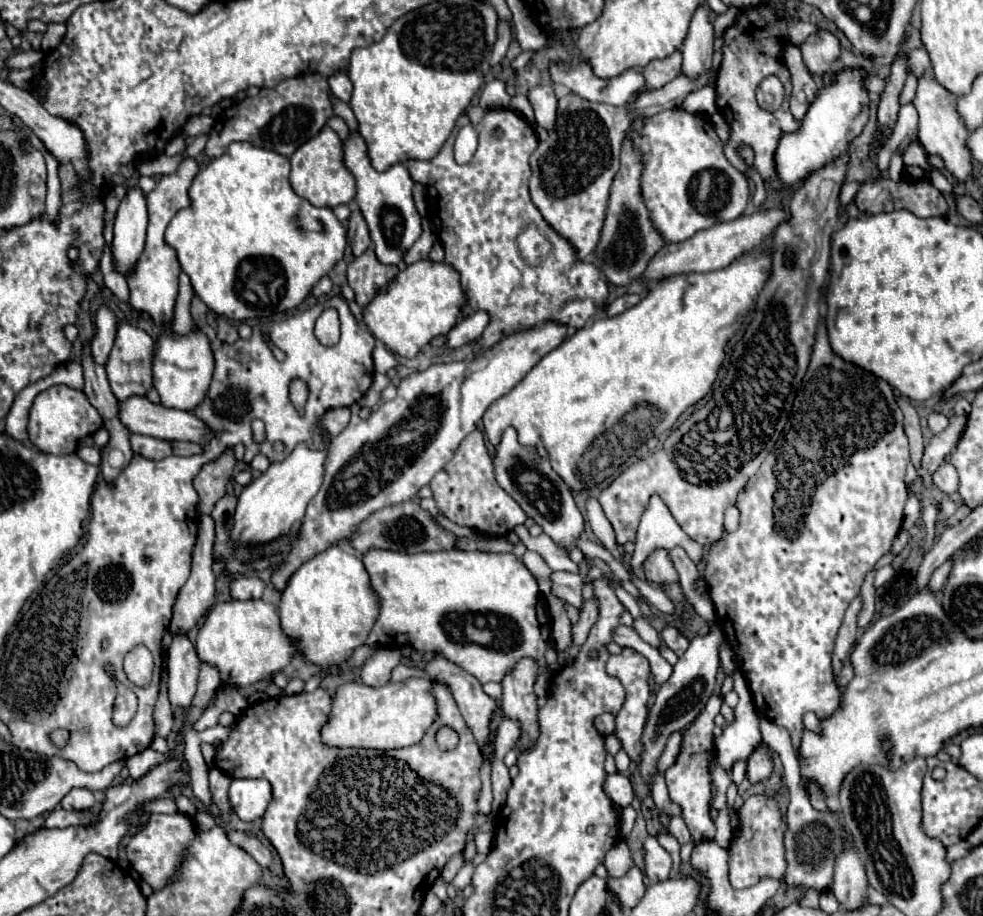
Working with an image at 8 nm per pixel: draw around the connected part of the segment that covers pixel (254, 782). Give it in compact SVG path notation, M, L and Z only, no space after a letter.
M233 779L229 787L229 801L241 821L263 817L273 799L271 783L265 779Z

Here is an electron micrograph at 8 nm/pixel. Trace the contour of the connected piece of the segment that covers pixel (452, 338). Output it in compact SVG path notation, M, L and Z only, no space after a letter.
M475 311L475 313L469 313L463 321L459 321L449 333L447 333L447 341L445 341L445 347L447 349L455 349L455 347L461 347L465 343L475 343L485 327L489 325L489 315L485 311Z

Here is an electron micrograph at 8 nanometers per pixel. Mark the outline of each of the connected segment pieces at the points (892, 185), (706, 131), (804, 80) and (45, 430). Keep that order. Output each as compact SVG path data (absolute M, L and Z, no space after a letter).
M879 179L879 181L865 181L855 197L855 205L859 207L859 211L863 213L883 213L883 211L895 211L895 209L907 209L911 213L915 213L917 217L943 217L947 213L947 201L941 195L941 191L937 191L929 181L921 179L915 183L907 183L907 181L891 181L891 179Z
M681 107L647 117L641 129L631 133L631 143L641 155L641 195L651 211L653 227L665 243L681 243L697 231L743 215L749 185L723 155L723 141L707 117L687 113Z
M785 45L785 65L791 71L791 113L797 121L803 119L803 115L807 113L811 101L817 95L817 85L813 81L813 77L809 75L807 67L803 63L800 49L796 45Z
M47 389L35 397L29 409L29 443L45 453L69 455L69 453L75 453L77 443L83 437L95 433L101 425L103 425L101 415L89 403L83 391Z

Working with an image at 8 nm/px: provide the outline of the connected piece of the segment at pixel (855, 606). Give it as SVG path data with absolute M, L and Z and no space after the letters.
M857 597L847 613L845 613L845 619L843 619L843 625L839 629L839 635L835 639L835 649L833 649L833 675L839 677L839 671L845 663L845 659L849 657L851 649L853 649L853 643L855 643L855 633L857 633L857 613L861 609L861 597Z

